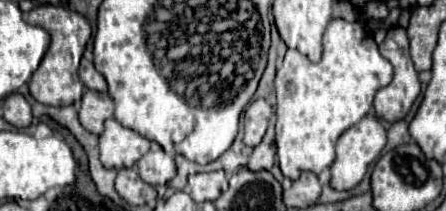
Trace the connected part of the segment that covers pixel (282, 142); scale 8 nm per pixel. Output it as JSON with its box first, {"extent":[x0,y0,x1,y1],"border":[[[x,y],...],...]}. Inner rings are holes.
{"extent":[276,18,392,180],"border":[[[334,18],[324,34],[324,54],[318,64],[312,64],[298,50],[288,50],[282,62],[282,68],[276,72],[276,146],[278,146],[278,164],[286,178],[296,180],[300,172],[310,170],[320,174],[334,162],[334,144],[344,130],[360,122],[370,110],[374,94],[380,86],[386,86],[392,80],[392,64],[378,52],[378,46],[370,30],[362,28],[360,22],[346,22]]]}

